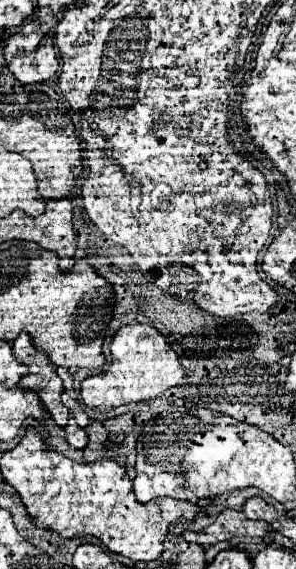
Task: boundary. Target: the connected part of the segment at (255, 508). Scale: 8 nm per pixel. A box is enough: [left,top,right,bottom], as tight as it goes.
[243,497,267,521]

